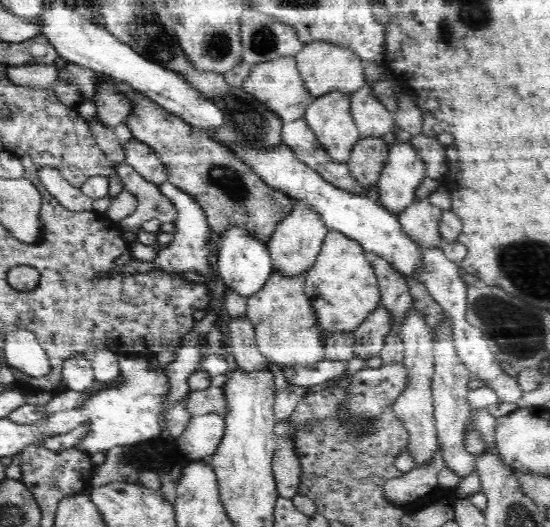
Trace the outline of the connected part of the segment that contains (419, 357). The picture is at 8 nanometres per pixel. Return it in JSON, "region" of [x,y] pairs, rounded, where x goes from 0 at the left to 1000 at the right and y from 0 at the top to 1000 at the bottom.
{"region":[[[753,581],[751,586],[744,586],[744,594],[740,594],[733,615],[727,617],[724,630],[736,657],[731,687],[736,691],[736,702],[740,702],[742,731],[713,769],[718,786],[733,797],[733,805],[744,820],[740,852],[753,867],[756,884],[764,884],[782,873],[796,850],[796,822],[787,791],[789,757],[784,744],[789,710],[785,636],[773,602]]]}

